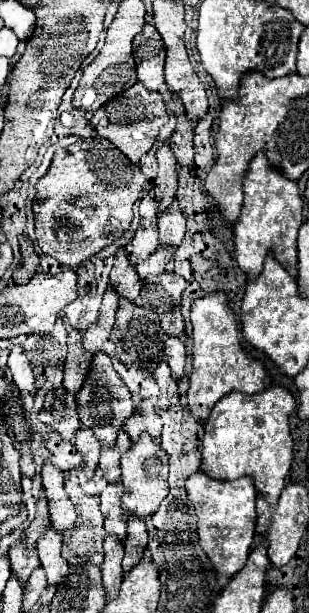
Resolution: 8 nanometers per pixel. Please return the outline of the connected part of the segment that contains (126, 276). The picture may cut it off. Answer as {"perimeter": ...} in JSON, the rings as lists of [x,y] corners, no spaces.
{"perimeter":[[[124,247],[116,251],[116,261],[114,261],[114,267],[110,271],[110,285],[116,289],[116,293],[120,297],[126,297],[126,299],[134,301],[140,295],[142,281],[136,275],[134,267],[128,263],[126,253],[128,251]]]}

